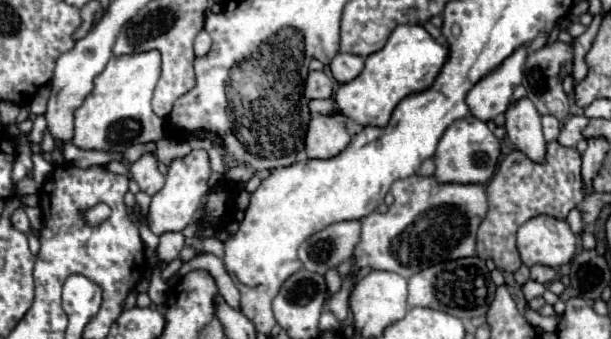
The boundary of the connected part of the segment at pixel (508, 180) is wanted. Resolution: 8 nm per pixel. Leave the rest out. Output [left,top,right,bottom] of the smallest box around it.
[477,142,583,272]

